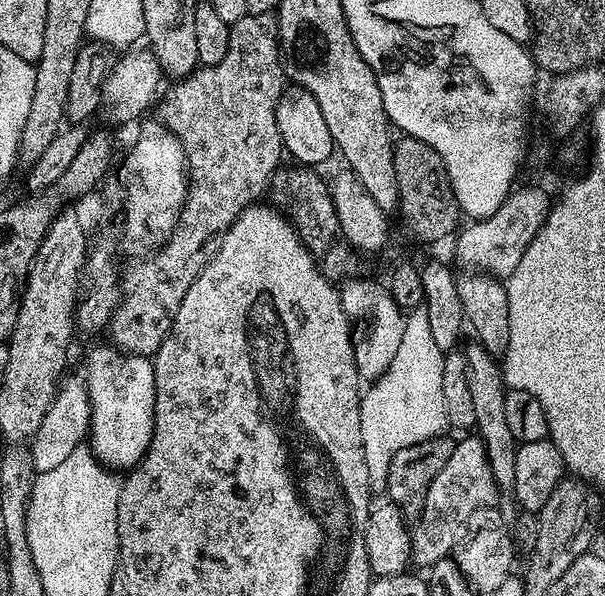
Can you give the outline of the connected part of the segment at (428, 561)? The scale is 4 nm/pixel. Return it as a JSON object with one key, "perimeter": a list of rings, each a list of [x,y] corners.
{"perimeter":[[[469,434],[466,440],[457,440],[453,446],[451,458],[447,458],[447,466],[443,466],[443,470],[439,470],[439,474],[435,474],[435,482],[431,482],[431,486],[427,490],[427,498],[423,502],[423,510],[415,526],[412,525],[412,563],[425,564],[431,566],[435,562],[446,559],[452,553],[453,547],[457,544],[457,537],[461,534],[461,529],[467,522],[467,518],[471,518],[475,514],[475,510],[480,508],[492,508],[498,503],[497,495],[499,489],[493,475],[491,474],[491,466],[487,462],[487,454],[485,453],[485,444],[481,437],[476,434]]]}

